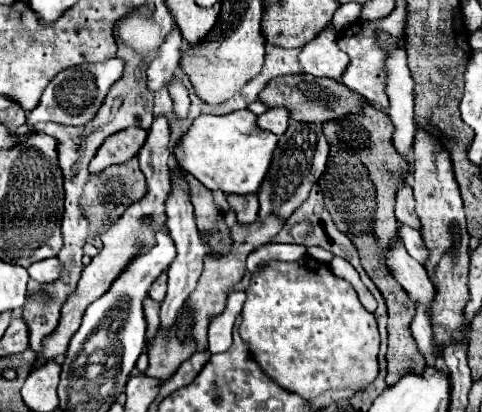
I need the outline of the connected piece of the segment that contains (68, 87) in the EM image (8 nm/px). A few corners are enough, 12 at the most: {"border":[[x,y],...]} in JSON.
{"border":[[121,58],[81,64],[47,84],[27,124],[89,124]]}

